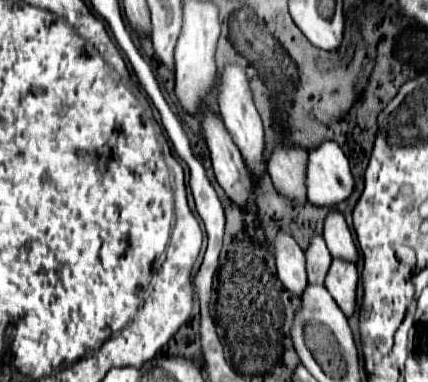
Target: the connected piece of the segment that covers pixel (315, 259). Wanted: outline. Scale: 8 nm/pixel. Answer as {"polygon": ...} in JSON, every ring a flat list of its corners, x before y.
{"polygon":[[313,235,307,249,305,249,305,267,309,281,323,283,327,269,331,265,331,253,321,235]]}

